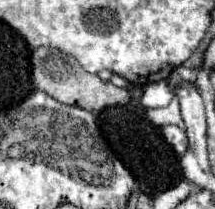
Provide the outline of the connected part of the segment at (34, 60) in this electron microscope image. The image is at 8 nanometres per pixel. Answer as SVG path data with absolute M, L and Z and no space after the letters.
M46 46L34 48L32 56L30 56L30 64L32 64L32 82L34 82L36 90L50 94L52 98L56 98L62 104L100 112L108 106L122 106L130 100L126 88L118 88L112 82L104 82L96 74L86 72L74 56L68 56L56 48L46 48Z

